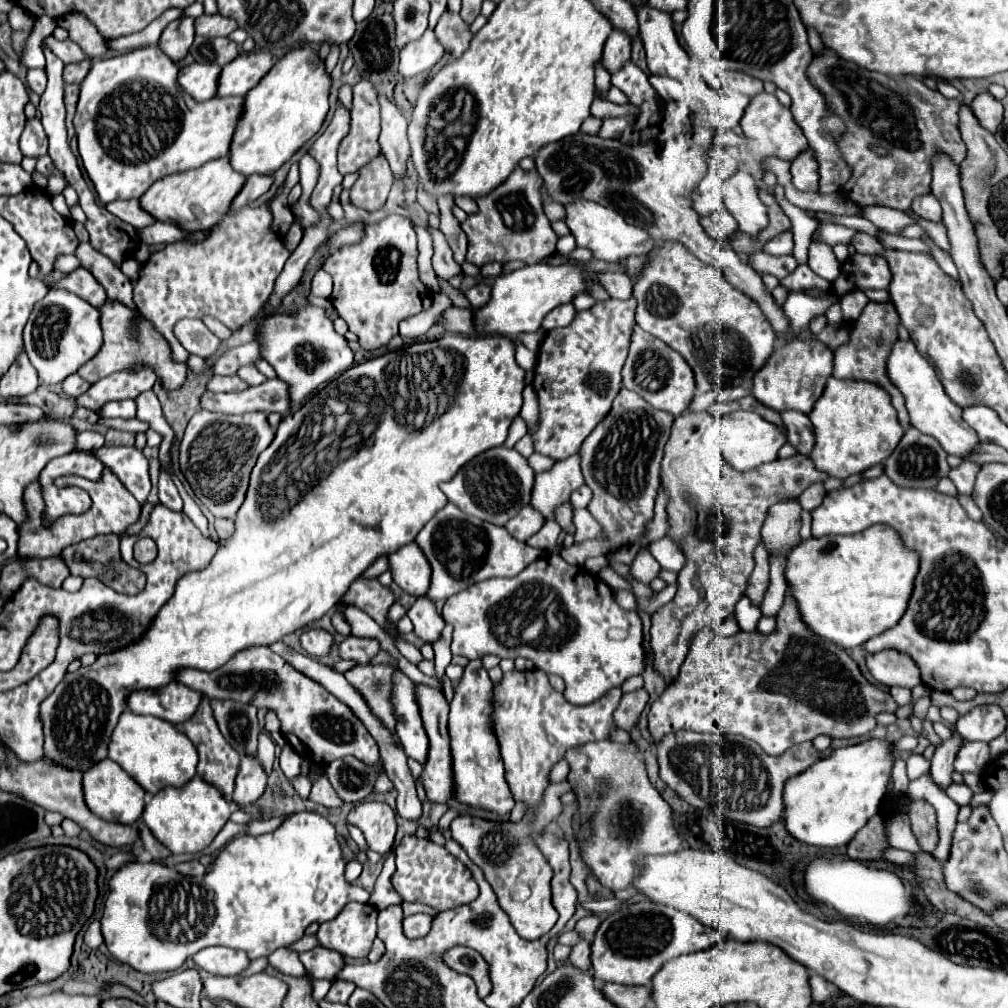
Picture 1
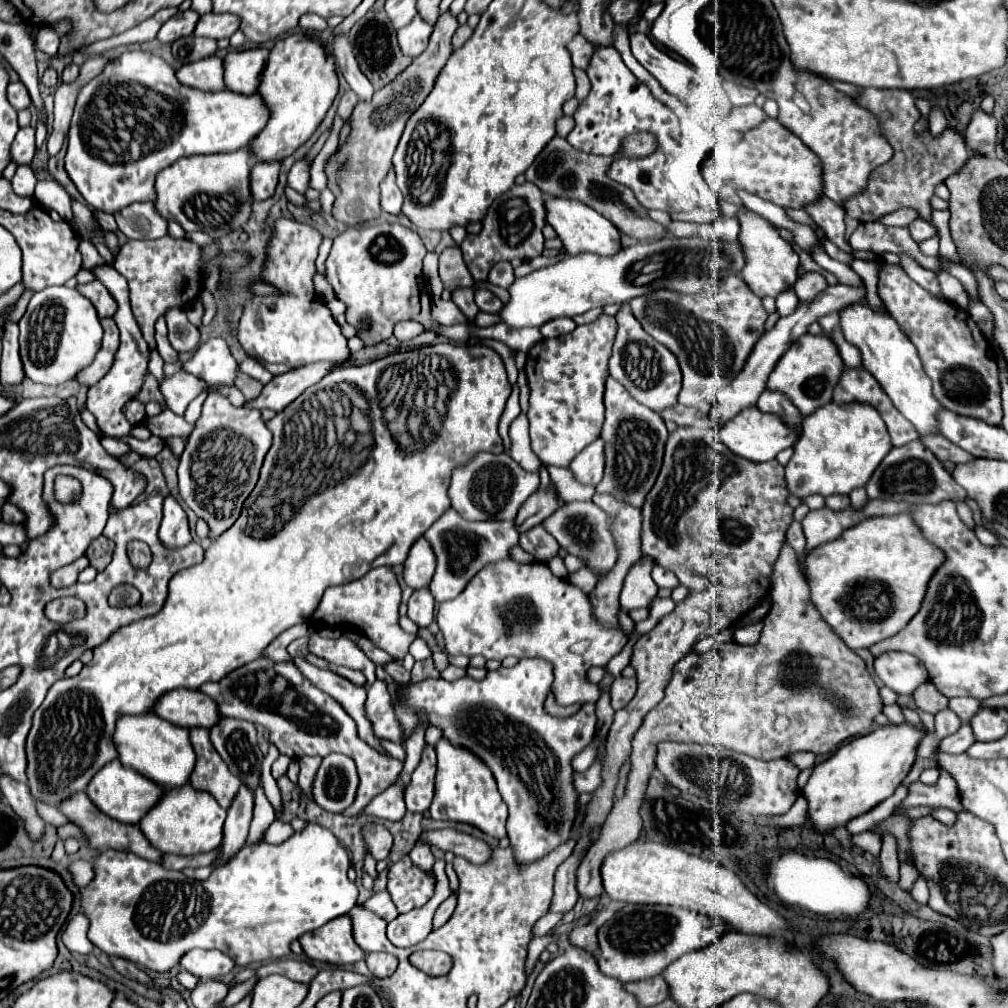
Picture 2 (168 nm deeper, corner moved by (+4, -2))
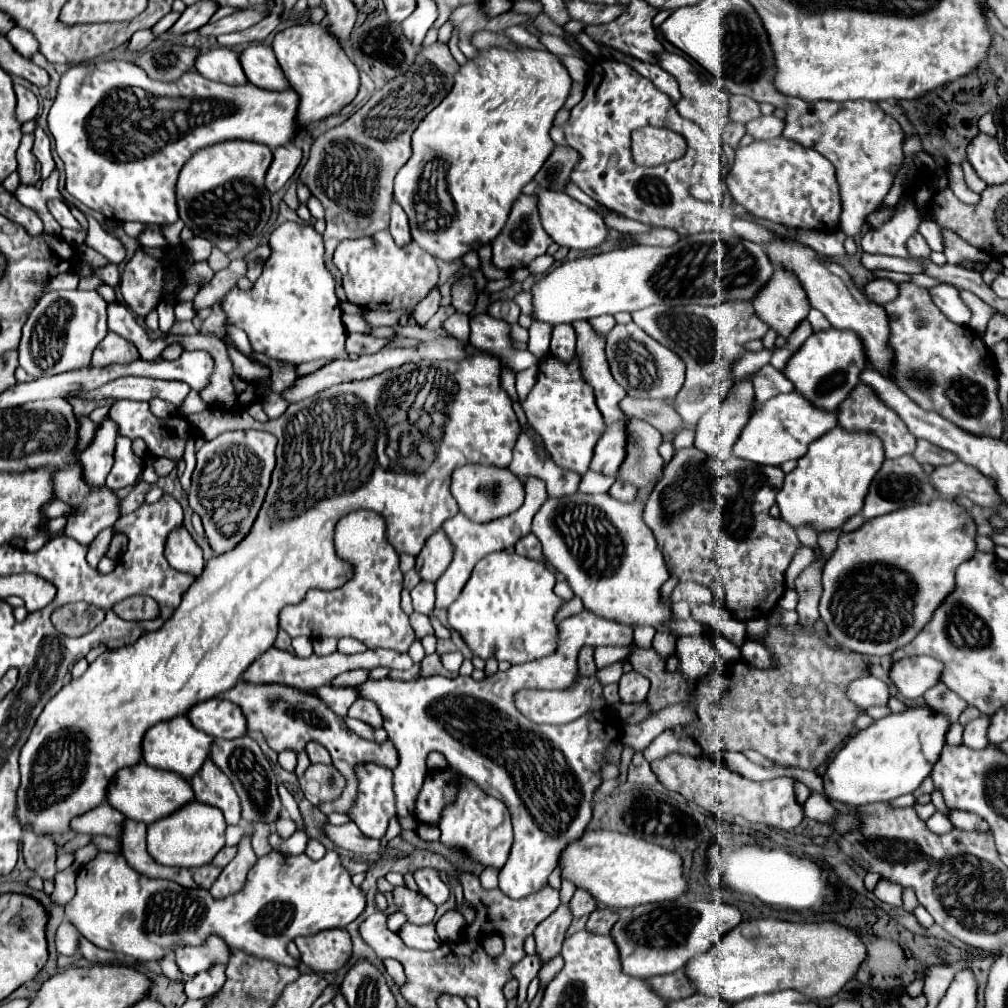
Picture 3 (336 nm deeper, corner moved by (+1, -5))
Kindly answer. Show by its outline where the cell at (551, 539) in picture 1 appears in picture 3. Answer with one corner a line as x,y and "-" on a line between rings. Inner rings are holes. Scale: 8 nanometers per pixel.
533,533
529,537
523,537
515,545
515,551
517,551
517,555
523,555
527,559
533,559
533,561
539,561
539,563
547,563
545,555
541,555
541,543
537,543
537,539
533,537

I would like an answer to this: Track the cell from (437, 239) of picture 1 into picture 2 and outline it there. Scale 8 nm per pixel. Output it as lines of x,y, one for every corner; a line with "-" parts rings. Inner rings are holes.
458,288
452,292
452,302
462,310
462,314
468,318
470,324
474,324
476,314
480,312
474,302
474,290
472,288

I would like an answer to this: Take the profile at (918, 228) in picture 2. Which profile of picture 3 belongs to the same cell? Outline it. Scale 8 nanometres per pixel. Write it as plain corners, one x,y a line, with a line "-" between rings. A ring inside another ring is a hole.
915,233
915,235
907,241
907,249
909,249
909,253
915,255
915,257
929,257
929,255
931,255
931,249
929,249
929,245
927,245
927,241
925,241
925,237
923,237
921,233

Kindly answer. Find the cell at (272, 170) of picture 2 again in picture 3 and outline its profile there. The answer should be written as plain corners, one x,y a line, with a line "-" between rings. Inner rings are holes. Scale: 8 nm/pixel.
293,143
273,149
273,161
265,175
265,187
269,189
269,193
279,191
287,183
287,179
295,173
299,161
301,161
301,149

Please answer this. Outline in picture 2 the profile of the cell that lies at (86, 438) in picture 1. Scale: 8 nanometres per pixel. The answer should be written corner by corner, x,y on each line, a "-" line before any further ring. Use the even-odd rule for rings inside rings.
106,438
106,440
100,440
100,442
102,442
104,450
106,450
110,456
114,456
116,460
120,460
122,456
126,456
126,454
130,452
130,446
128,446
126,442
118,440
118,438

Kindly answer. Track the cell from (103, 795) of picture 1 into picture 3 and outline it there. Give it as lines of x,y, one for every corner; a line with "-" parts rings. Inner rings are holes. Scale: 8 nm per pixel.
139,761
133,767
125,767
117,771
107,789
107,803
113,805
113,809
121,809
121,813
125,813
127,819
141,821
147,825
157,819
163,819
165,815
171,815
173,811
177,811
179,807
183,807
193,799
195,799
193,789
183,777
171,771
153,769
143,761

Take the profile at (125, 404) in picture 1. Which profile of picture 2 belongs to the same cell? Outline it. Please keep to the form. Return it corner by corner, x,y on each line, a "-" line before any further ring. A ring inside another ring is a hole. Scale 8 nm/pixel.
130,400
130,402
126,402
126,406
124,406
124,414
126,414
126,418
128,418
130,424
140,424
140,422
144,422
144,418
146,418
144,404
138,402
138,400

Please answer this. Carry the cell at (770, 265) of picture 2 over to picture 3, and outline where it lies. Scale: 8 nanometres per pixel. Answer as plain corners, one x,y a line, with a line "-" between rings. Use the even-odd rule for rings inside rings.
773,263
773,267
773,281
757,293
753,307
757,315
781,337
789,337
791,331
807,317
811,305
795,275
777,267
777,263

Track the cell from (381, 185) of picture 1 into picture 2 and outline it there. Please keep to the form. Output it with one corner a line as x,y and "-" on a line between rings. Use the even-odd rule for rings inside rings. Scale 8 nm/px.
444,12
434,24
434,32
430,36
428,48
412,60
412,64
398,76
394,82
386,84
382,90
374,92
370,102
358,102
350,114
350,138
328,158
326,176
328,190
334,194
332,216
342,224
362,224
374,220
382,214
380,210
380,182
386,178
392,156
402,136
402,130
408,118
418,110
418,106
426,100
434,82
444,68
448,56
452,54
450,38
456,32
458,22
450,12

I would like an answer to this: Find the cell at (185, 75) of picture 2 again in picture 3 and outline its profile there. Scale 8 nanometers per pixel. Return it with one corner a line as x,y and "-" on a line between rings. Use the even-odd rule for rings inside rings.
215,47
203,51
195,63
197,73
209,81
221,81
225,85
243,85
247,77
239,65
239,55
227,47

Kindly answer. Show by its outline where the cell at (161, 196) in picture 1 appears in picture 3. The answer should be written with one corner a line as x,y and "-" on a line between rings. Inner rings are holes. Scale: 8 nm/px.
225,141
197,151
181,169
175,185
179,219
193,235
217,243
221,239
243,241
259,235
271,215
269,193
263,185
271,149
251,141

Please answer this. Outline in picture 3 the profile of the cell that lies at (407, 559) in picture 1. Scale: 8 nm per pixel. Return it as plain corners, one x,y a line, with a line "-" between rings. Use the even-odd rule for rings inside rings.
439,529
427,539
425,547
417,555
415,571
421,577
421,581
425,579
435,583
445,573
447,565
451,563
451,557
453,557
453,545
449,543
443,529

